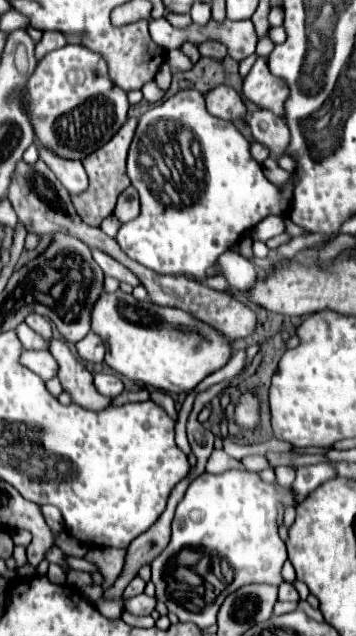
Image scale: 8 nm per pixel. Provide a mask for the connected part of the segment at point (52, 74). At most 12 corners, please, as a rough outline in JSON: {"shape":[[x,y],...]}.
{"shape":[[80,45],[28,81],[36,139],[66,159],[128,119],[126,91]]}

